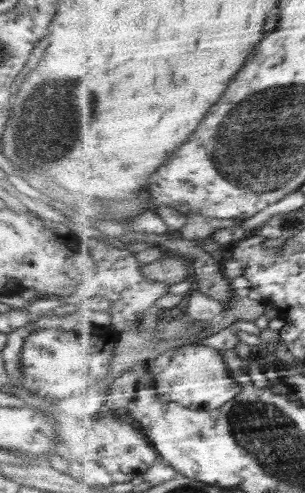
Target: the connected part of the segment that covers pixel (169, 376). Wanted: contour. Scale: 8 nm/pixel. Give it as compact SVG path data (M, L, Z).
M190 345L170 349L163 355L147 360L148 374L154 374L162 399L203 411L222 408L242 394L242 387L232 378L228 362L220 350L204 345Z

